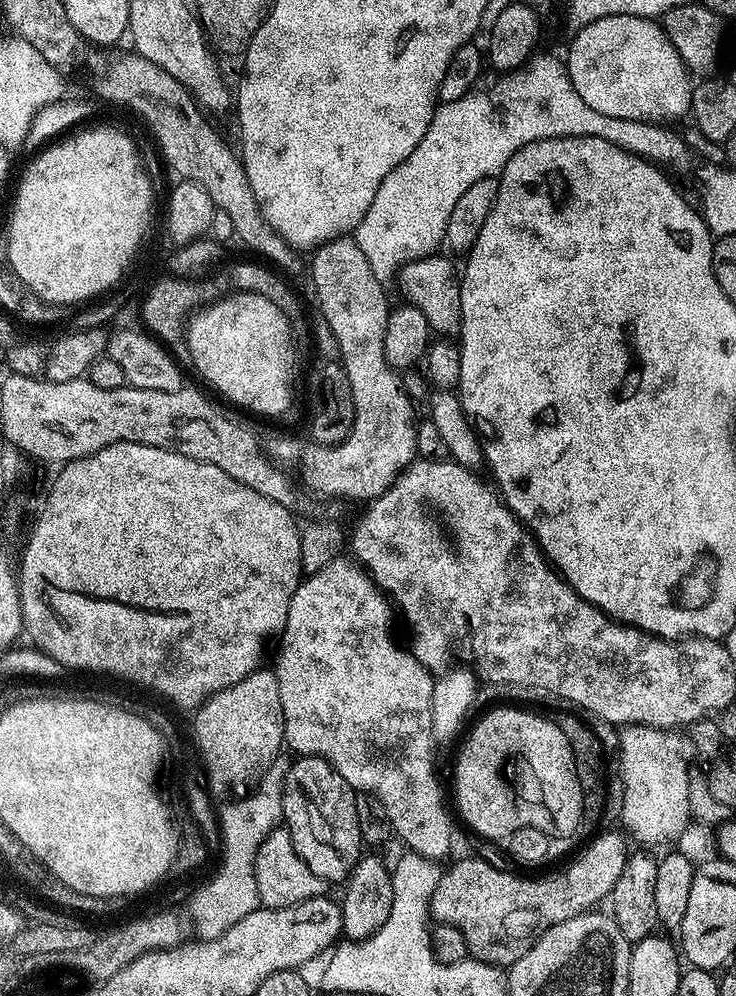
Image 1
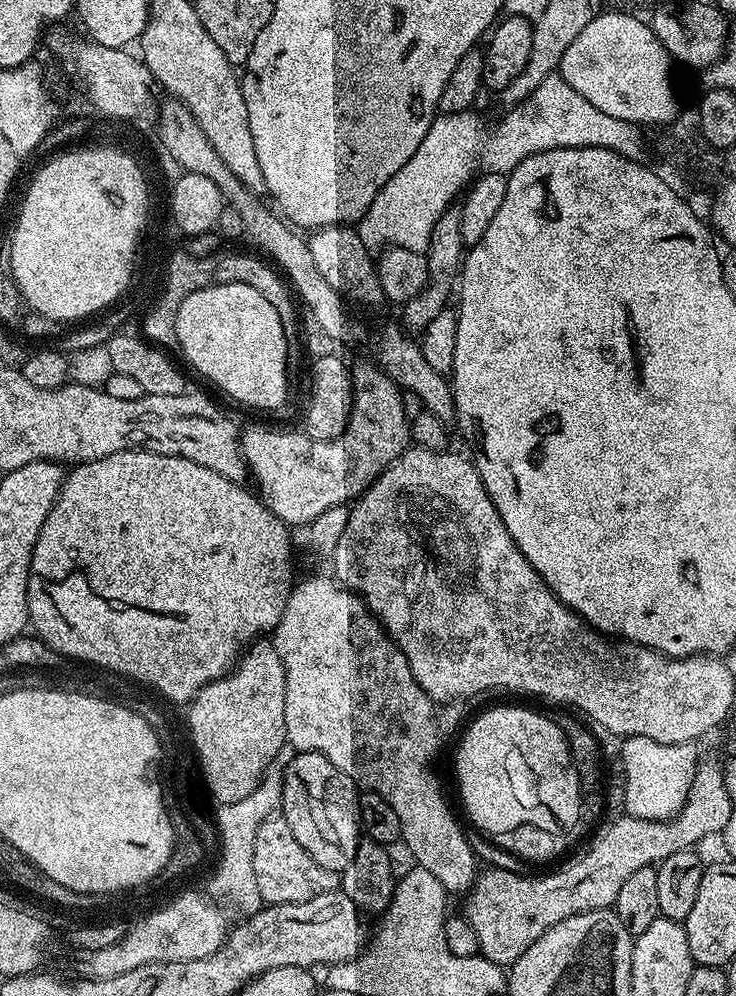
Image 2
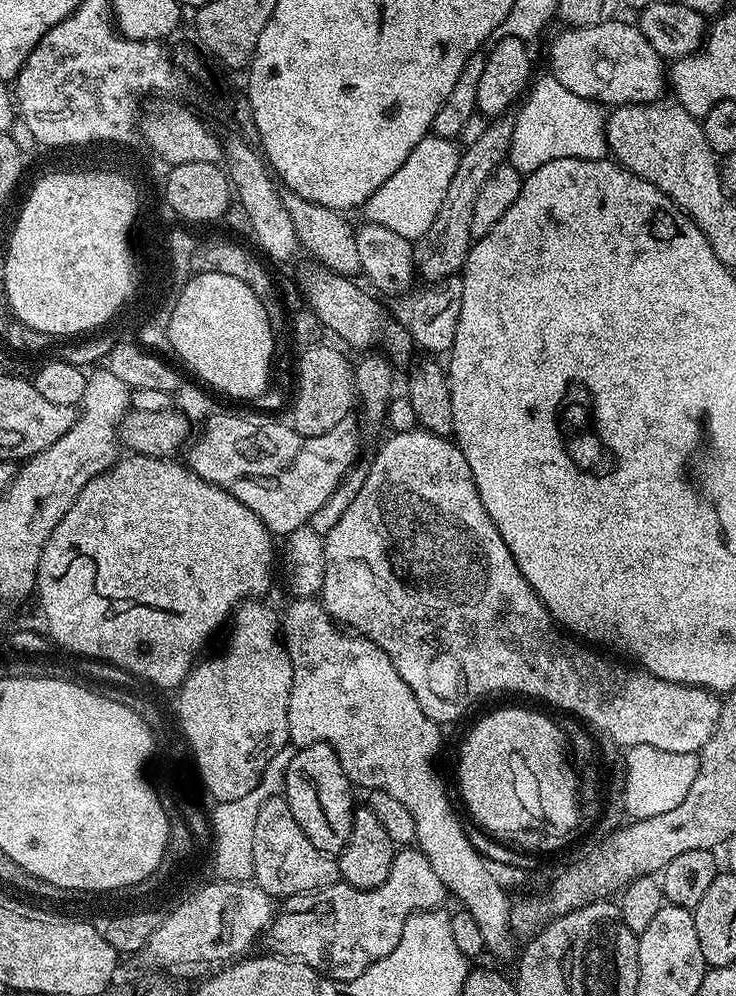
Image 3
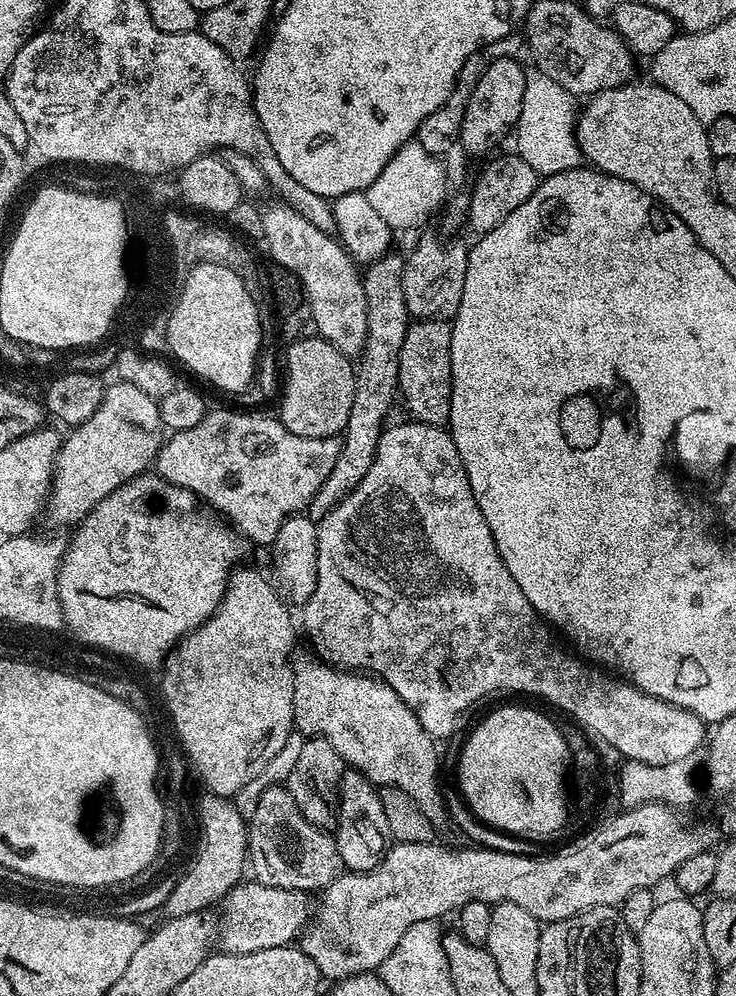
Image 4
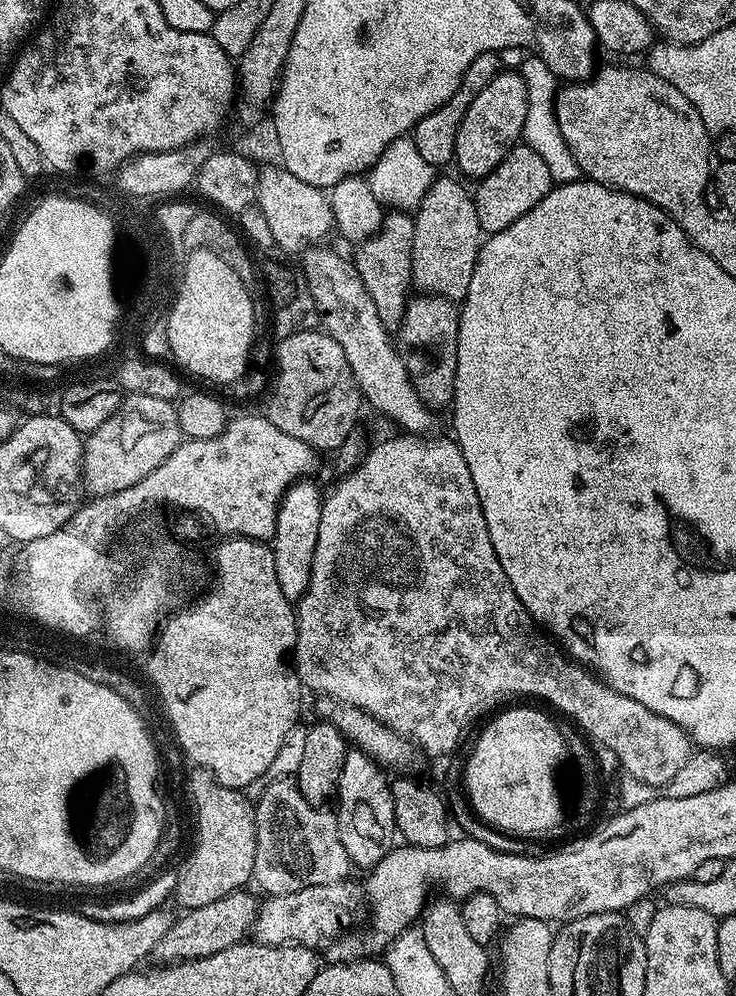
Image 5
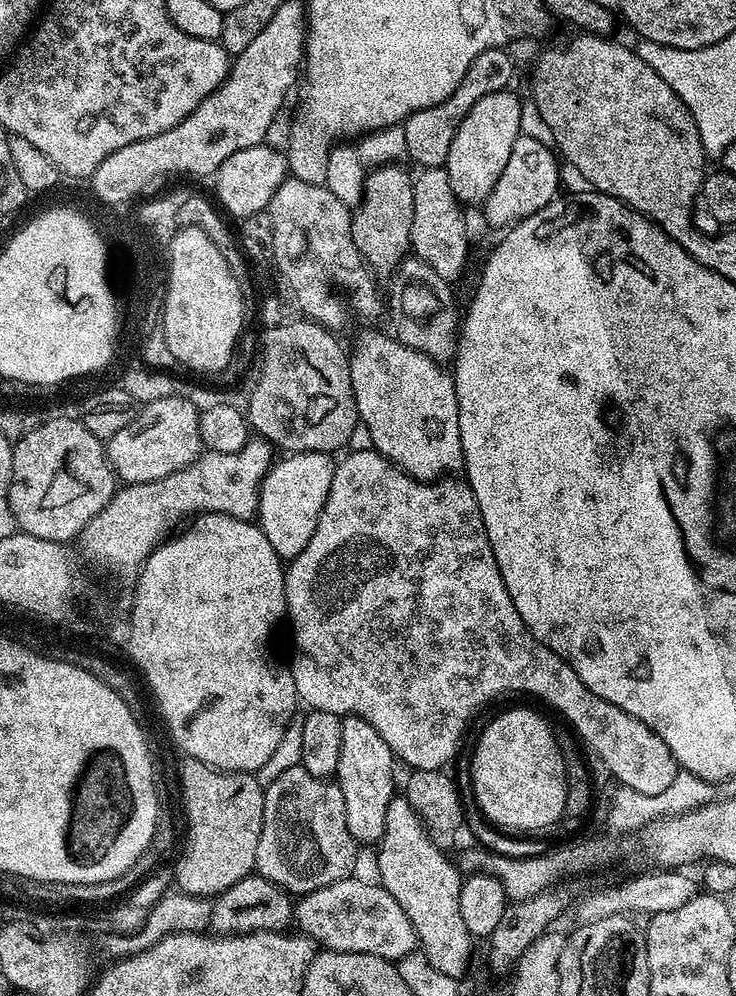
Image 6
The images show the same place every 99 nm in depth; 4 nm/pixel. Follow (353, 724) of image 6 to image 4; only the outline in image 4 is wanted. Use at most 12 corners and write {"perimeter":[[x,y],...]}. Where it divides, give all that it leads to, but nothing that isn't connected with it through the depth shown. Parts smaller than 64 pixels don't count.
{"perimeter":[[355,770],[340,779],[334,839],[341,865],[384,861],[390,826],[380,788]]}

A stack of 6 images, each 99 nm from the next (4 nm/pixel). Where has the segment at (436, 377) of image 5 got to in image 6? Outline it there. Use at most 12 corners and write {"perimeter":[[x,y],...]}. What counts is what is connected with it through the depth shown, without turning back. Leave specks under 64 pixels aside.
{"perimeter":[[405,258],[390,277],[400,343],[448,362],[461,313],[453,285]]}

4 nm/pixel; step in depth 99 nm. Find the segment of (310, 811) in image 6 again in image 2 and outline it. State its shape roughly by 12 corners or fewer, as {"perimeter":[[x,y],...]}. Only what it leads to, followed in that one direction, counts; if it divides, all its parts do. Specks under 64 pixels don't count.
{"perimeter":[[282,814],[265,815],[254,879],[265,905],[340,888],[302,850]]}

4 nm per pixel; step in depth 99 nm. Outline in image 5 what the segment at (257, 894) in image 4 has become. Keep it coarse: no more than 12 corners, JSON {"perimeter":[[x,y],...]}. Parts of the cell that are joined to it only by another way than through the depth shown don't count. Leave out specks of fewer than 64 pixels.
{"perimeter":[[340,881],[268,896],[250,929],[264,945],[327,948],[358,906]]}

